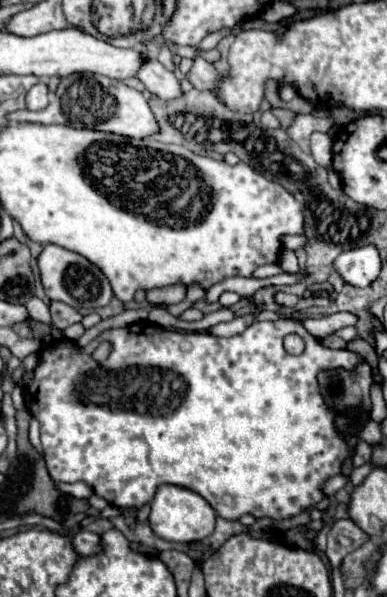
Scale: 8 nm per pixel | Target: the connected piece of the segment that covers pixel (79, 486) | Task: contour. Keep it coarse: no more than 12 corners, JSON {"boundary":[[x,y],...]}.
{"boundary":[[58,483],[56,487],[80,499],[92,495],[86,483]]}

